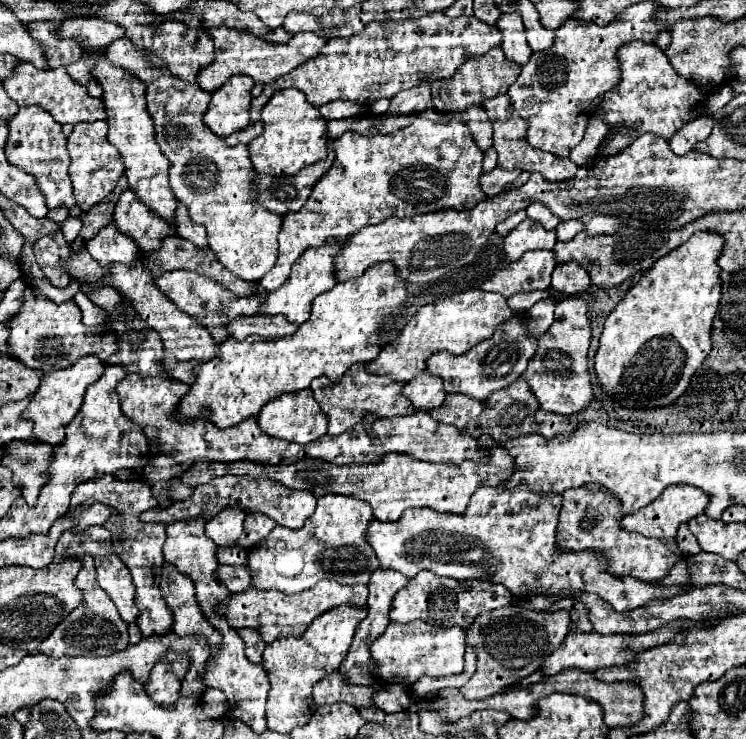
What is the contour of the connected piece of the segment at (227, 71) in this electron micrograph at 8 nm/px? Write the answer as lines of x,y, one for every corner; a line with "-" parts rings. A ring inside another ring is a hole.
211,27
207,29
207,35
213,39
215,45
215,59
211,61
211,65
207,65
203,71
199,71
197,77
197,85
203,87
203,91
213,93
215,89
219,89
231,75
247,75
255,81
253,85
253,97
255,91
273,83
275,79
291,73
295,67
299,67
301,63
305,63
307,59
315,57
321,47
325,45
325,39
315,35
315,33
297,33
289,43
285,45
277,45
277,43
269,43
269,41
261,41
259,37
255,37
253,33
247,31
239,31
239,29
229,29
229,27

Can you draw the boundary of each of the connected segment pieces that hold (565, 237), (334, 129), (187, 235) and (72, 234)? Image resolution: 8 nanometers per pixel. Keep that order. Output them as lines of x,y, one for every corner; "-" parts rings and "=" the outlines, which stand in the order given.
573,219
573,221
561,221
561,225
557,227
557,237
561,241
569,241
571,237
575,237
577,233
583,231
583,223
579,219
=
355,117
355,119
345,119
345,121
329,121
327,123
327,131
329,131
329,137
341,137
345,131
349,131
351,129
351,125
355,123
355,121
359,121
359,117
=
177,205
177,215
175,215
175,227
177,227
177,233
179,237
195,243
197,247
207,247
207,239
203,235
203,225
195,225
191,219
189,219
189,213
187,213
187,207
185,205
=
67,219
65,223
63,223
63,227
65,227
65,230
61,230
65,239
67,239
67,243
73,243
75,239
77,239
77,236
79,235
79,231
81,231
82,228
82,221
75,221
75,219

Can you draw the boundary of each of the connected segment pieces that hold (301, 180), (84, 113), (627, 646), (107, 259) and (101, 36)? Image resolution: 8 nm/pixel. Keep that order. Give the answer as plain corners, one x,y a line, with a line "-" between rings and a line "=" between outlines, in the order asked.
329,145
329,157
307,167
301,169
295,177
267,177
267,175
259,175
257,177
257,189
259,189
259,203
279,215
291,213
291,211
299,211
311,189
315,187
315,183
319,181
319,177
323,177
323,173
327,173
327,169
331,169
331,163
335,159
335,151
=
19,63
15,73
11,77
5,77
3,87
7,91
7,95
19,103
19,107
25,105
39,105
41,109
49,111
53,115
53,119
61,125
65,123
81,123
81,121
99,121
105,119
105,105
101,99
93,99
87,95
87,89
83,89
83,85
75,83
65,67
59,69
35,69
35,65
29,63
=
681,619
681,621
671,621
667,623
665,627
657,629
657,631
649,631
649,633
643,633
643,635
599,635
595,631
591,633
581,633
579,629
571,629
571,633
565,637
563,645
559,645
559,649
555,649
555,653
551,653
541,671
543,675
557,675
559,671
563,669
569,669
569,667
575,667
575,669
581,669
581,671
589,671
593,673
595,669
601,669
601,667
613,667
613,665
623,665
623,661
629,661
633,655
637,655
639,651
643,649
649,649
653,645
663,645
667,641
671,641
675,637
675,633
679,633
681,629
687,629
687,625
693,623
689,619
=
113,221
103,227
91,241
85,243
87,251
91,253
91,257
95,261
99,261
99,265
111,265
111,263
133,263
139,255
139,249
135,245
135,241
131,241
131,237
119,233
119,229
115,229
=
77,17
63,21
59,37
75,37
83,49
105,49
113,41
125,37
125,29
99,17

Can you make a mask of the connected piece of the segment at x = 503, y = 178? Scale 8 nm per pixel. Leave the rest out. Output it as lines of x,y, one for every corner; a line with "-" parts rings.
495,167
491,173
483,173
483,175
481,175
479,185
481,185
483,191
485,191
485,189
495,189
495,191
499,191
499,189
503,189
509,181
515,181
519,175
521,175
519,169
505,171
505,169

